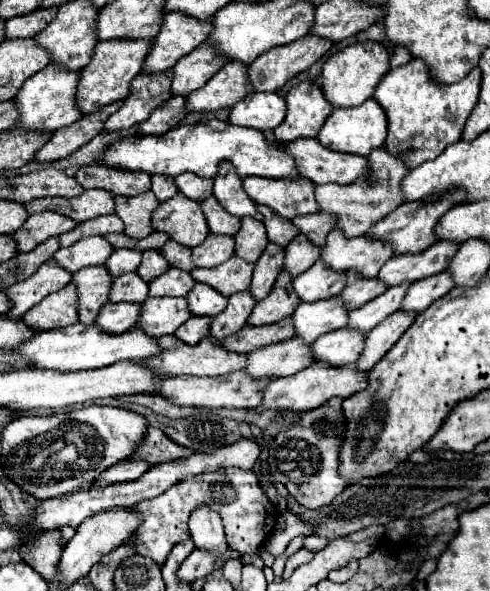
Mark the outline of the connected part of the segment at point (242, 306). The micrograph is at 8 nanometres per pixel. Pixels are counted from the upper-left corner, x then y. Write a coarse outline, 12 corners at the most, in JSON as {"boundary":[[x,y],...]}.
{"boundary":[[248,291],[232,295],[210,321],[220,341],[240,331],[256,301]]}

